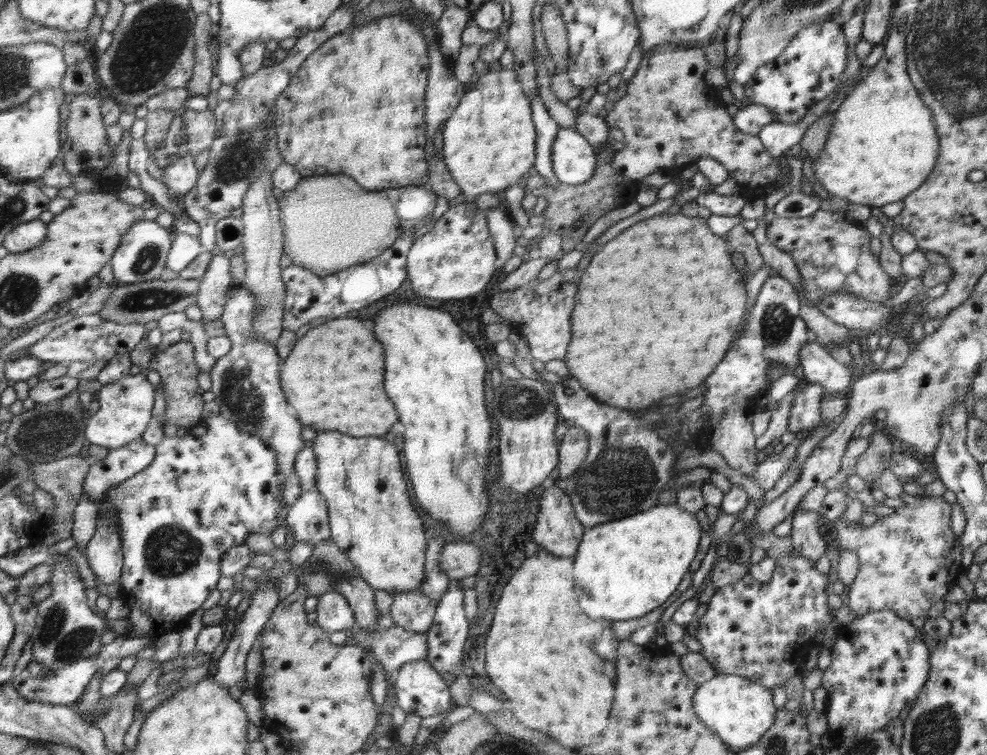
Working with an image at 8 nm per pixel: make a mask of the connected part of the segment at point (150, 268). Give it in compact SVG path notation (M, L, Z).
M145 220L134 225L134 228L123 238L122 246L111 261L117 283L138 284L160 279L167 269L168 259L175 241L174 230L164 228L158 222Z

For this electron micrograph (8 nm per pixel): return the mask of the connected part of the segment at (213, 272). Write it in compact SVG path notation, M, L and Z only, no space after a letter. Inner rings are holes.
M216 255L201 286L201 301L199 306L204 312L204 321L212 322L222 318L228 292L234 283L233 257Z

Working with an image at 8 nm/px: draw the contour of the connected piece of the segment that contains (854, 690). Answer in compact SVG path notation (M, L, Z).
M888 609L860 615L849 625L838 628L836 642L831 647L832 664L823 672L821 679L821 686L828 692L824 713L830 732L838 732L842 738L852 733L872 734L896 718L908 700L916 700L930 672L930 650L918 638L918 630L908 619L902 620L901 615Z

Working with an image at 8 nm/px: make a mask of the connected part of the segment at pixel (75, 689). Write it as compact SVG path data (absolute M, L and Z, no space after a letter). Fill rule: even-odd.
M92 656L86 660L73 663L71 666L63 667L60 671L52 671L48 668L44 672L44 664L32 659L27 668L14 680L16 690L32 702L48 702L50 704L77 705L85 696L89 684L99 675L102 669L102 661L99 656Z

